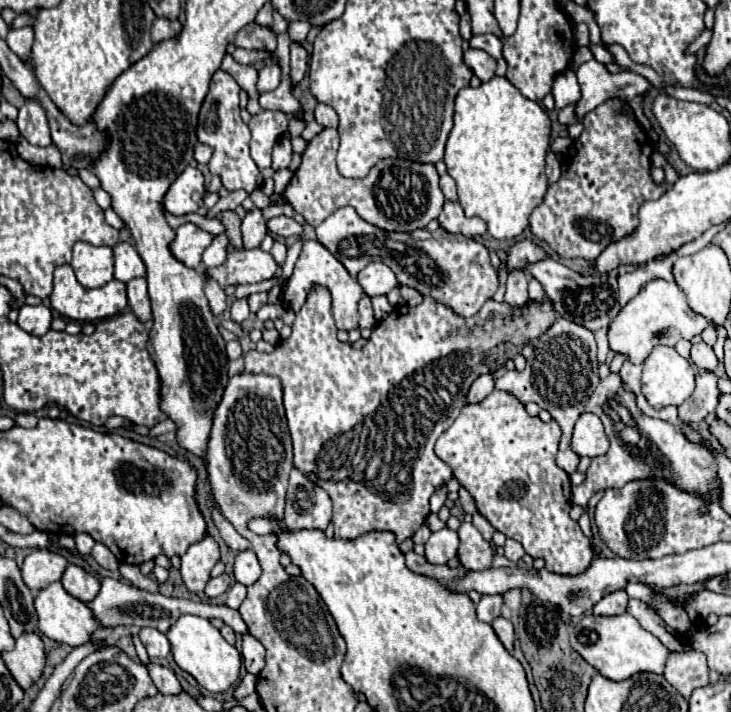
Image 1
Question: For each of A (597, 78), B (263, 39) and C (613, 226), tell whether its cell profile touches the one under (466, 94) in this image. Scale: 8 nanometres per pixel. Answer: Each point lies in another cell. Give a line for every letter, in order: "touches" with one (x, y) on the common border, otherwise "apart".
A: apart
B: apart
C: touches (535, 206)

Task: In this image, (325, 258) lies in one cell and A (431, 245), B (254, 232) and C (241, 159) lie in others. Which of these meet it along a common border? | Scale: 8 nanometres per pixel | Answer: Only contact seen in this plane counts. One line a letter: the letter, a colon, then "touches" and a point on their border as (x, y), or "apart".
A: touches (336, 258)
B: apart
C: apart

